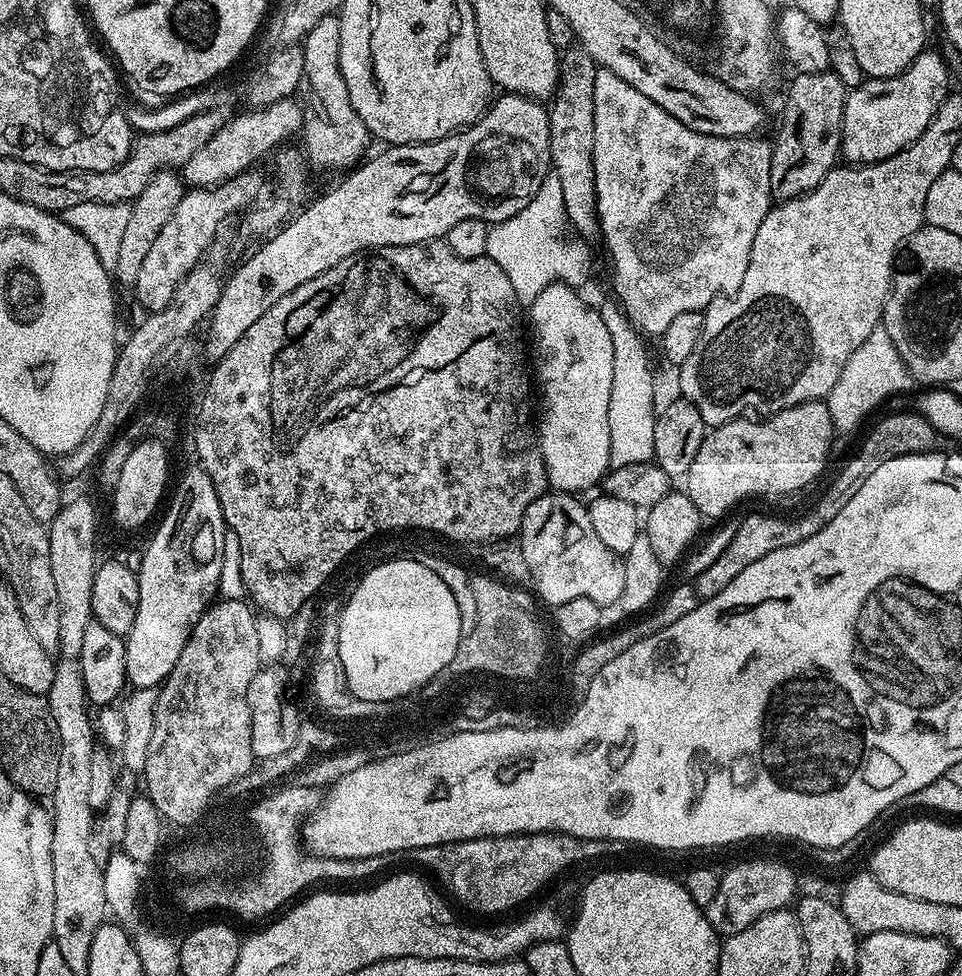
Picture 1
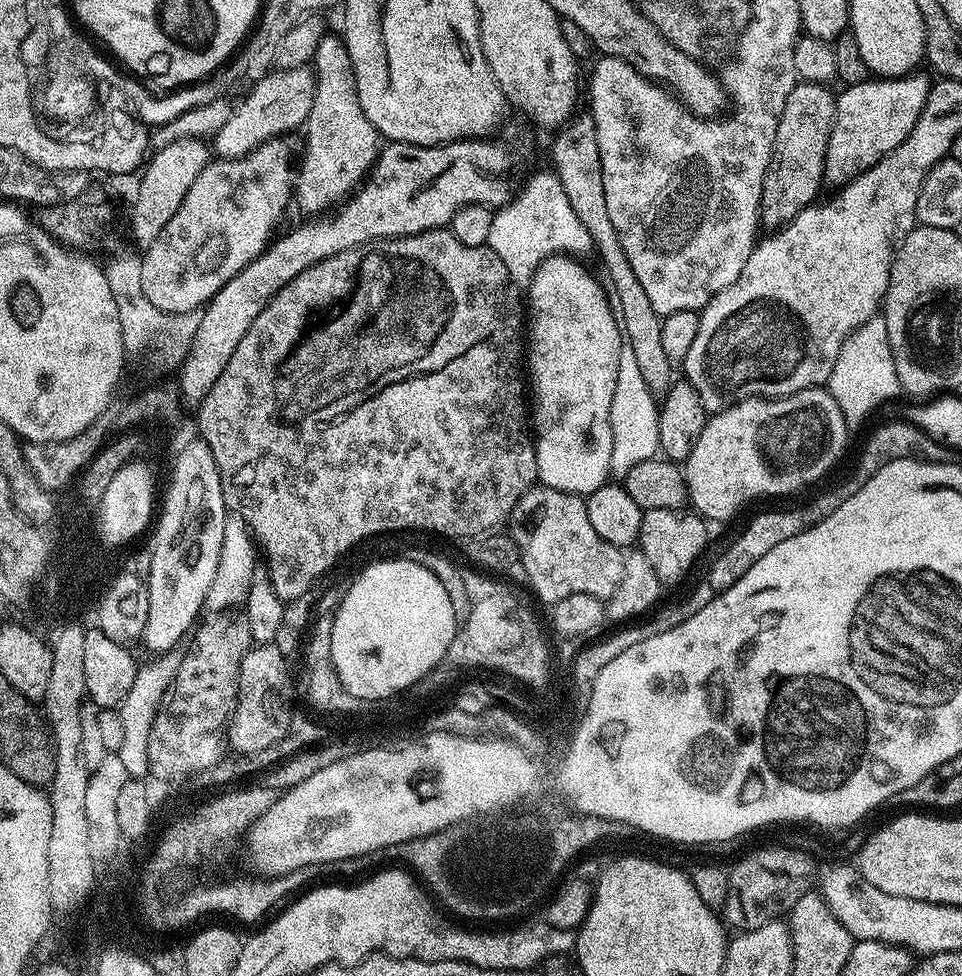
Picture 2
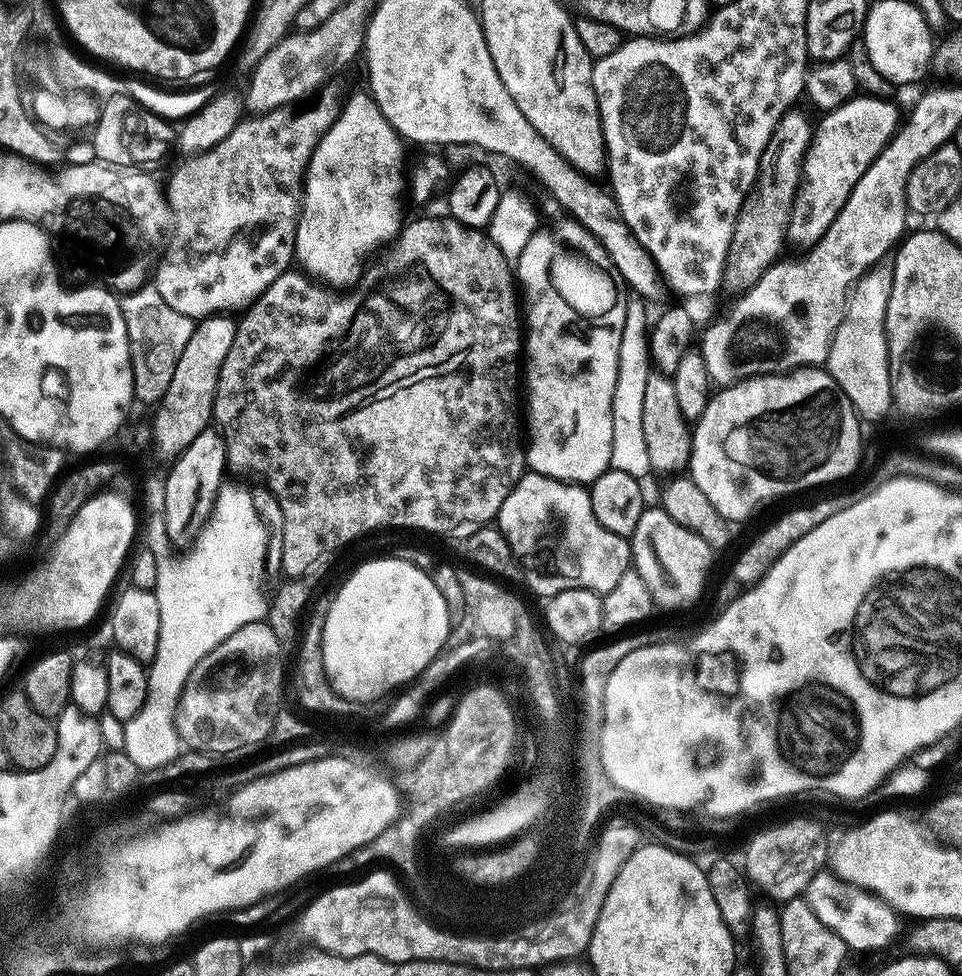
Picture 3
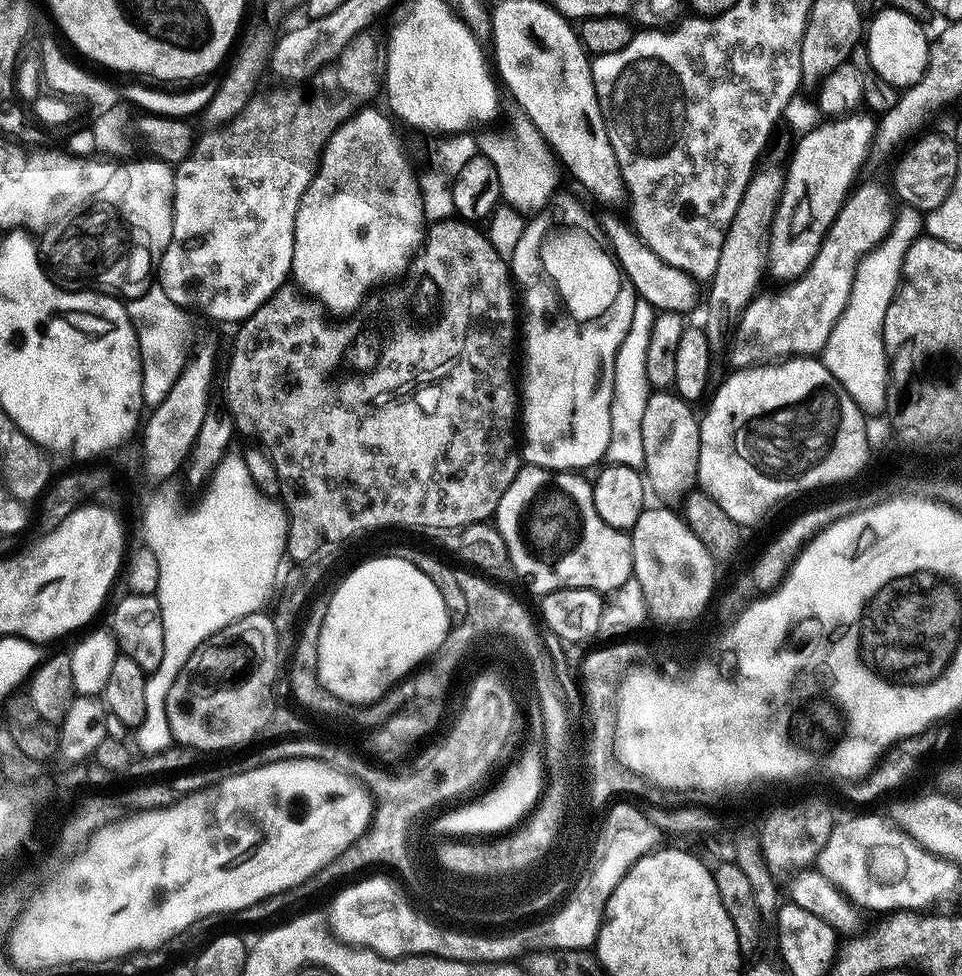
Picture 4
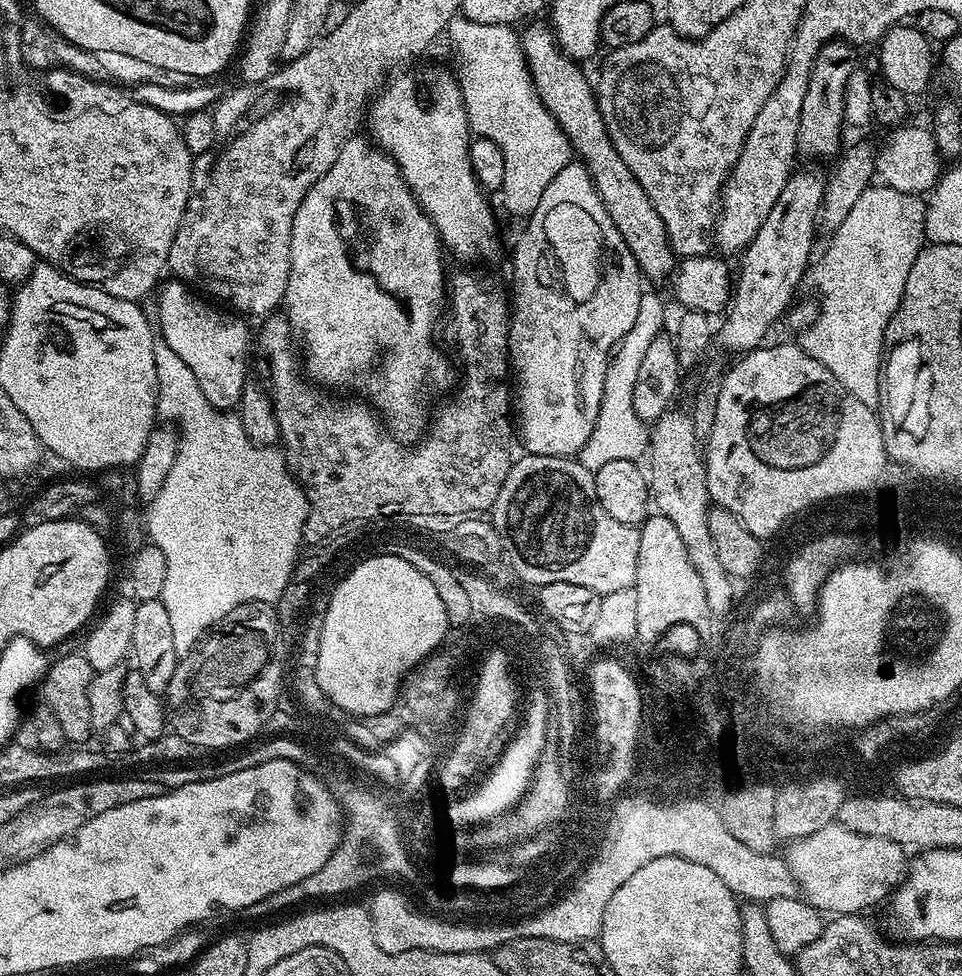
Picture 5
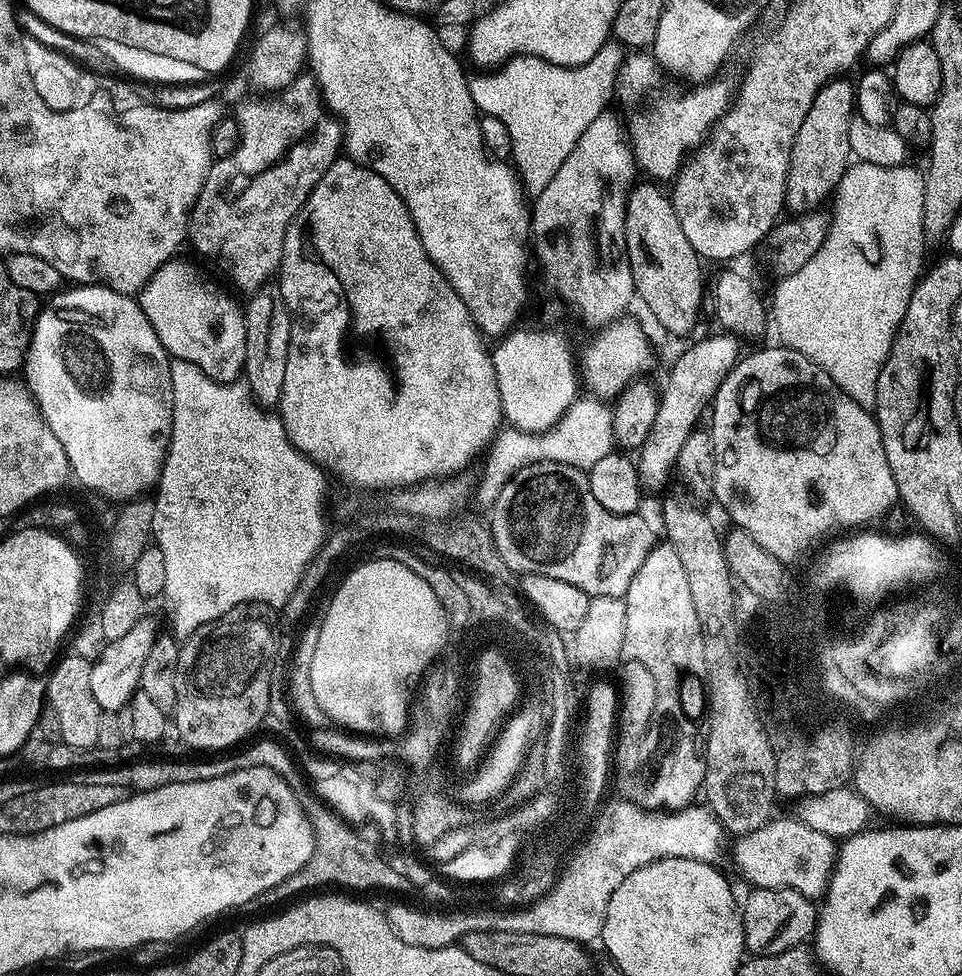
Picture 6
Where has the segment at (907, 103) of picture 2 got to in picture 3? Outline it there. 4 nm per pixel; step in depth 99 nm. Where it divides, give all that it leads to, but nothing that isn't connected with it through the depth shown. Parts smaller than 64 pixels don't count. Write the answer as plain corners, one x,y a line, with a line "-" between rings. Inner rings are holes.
857,94
842,106
821,115
824,117
818,120
812,133
812,144
804,159
804,174
800,177
790,214
789,241
801,240
804,246
811,246
830,230
842,206
846,206
846,198
850,198
858,178
866,174
902,123
902,112
900,116
892,102
888,98

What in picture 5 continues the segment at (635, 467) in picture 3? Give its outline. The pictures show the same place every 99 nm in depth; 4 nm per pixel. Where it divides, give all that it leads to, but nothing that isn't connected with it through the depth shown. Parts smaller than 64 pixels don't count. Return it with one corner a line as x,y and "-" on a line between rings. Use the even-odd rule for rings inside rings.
641,291
638,318
608,357
606,382
598,418
594,422
594,430
590,438
578,453
580,463
586,465
593,474
602,466
606,466
606,462
639,461
648,451
650,428
645,420
634,414
634,381
638,378
638,365
642,363
650,342
654,342
654,338
664,331
663,302
652,292

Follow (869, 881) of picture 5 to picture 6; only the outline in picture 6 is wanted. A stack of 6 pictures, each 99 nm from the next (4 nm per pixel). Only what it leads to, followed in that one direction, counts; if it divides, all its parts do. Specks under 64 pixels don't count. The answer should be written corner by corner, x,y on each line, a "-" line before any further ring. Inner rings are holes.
772,818
761,829
741,835
735,842
740,870
749,880
749,885
758,888
789,888
809,898
820,898
827,893
838,857
837,841
831,836
821,834
819,830
810,830
810,826
806,826
798,818
792,820

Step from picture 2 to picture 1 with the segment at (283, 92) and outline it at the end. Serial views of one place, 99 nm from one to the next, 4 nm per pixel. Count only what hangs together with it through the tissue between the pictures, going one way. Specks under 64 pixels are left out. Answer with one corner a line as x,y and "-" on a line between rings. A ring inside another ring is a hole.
296,98
276,100
265,108
246,110
228,122
182,167
182,180
194,188
215,188
230,178
249,171
264,155
275,153
304,126
304,110

